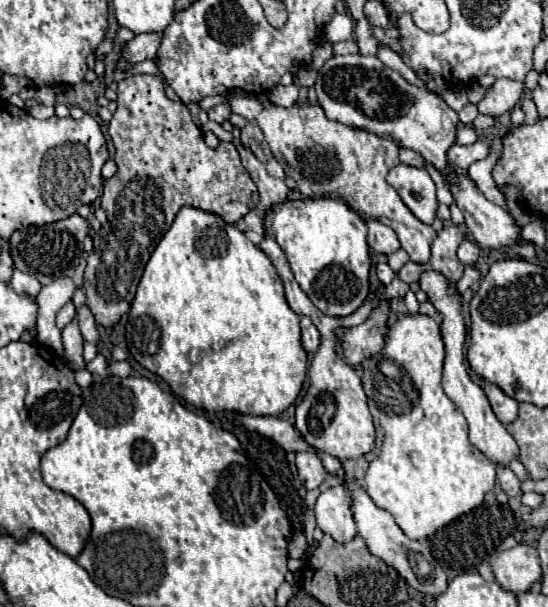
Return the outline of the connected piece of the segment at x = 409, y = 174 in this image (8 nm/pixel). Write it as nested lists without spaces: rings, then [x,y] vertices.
[[[397,164],[395,168],[389,170],[387,182],[397,190],[403,204],[423,224],[435,222],[435,210],[437,210],[439,202],[437,202],[437,194],[435,194],[435,182],[431,180],[431,176],[425,168]]]

